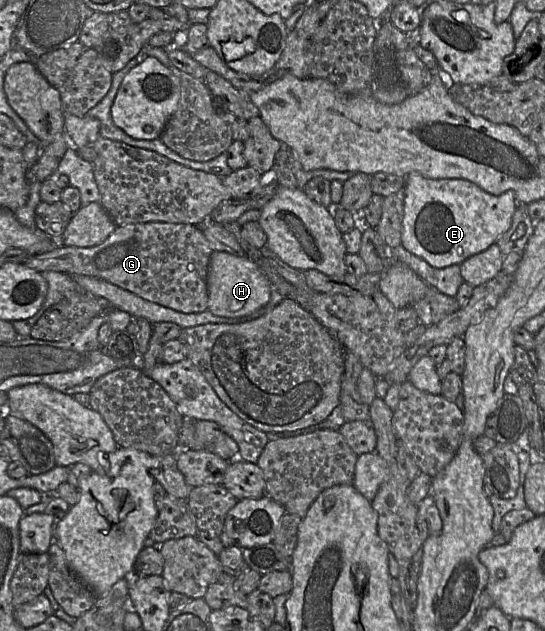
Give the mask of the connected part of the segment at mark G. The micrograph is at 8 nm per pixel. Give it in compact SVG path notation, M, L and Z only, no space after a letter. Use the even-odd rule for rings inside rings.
M146 222L117 226L101 244L93 247L62 246L27 259L23 264L40 273L61 272L98 278L128 290L141 298L178 312L199 313L208 309L207 277L213 250L200 226L166 222Z

